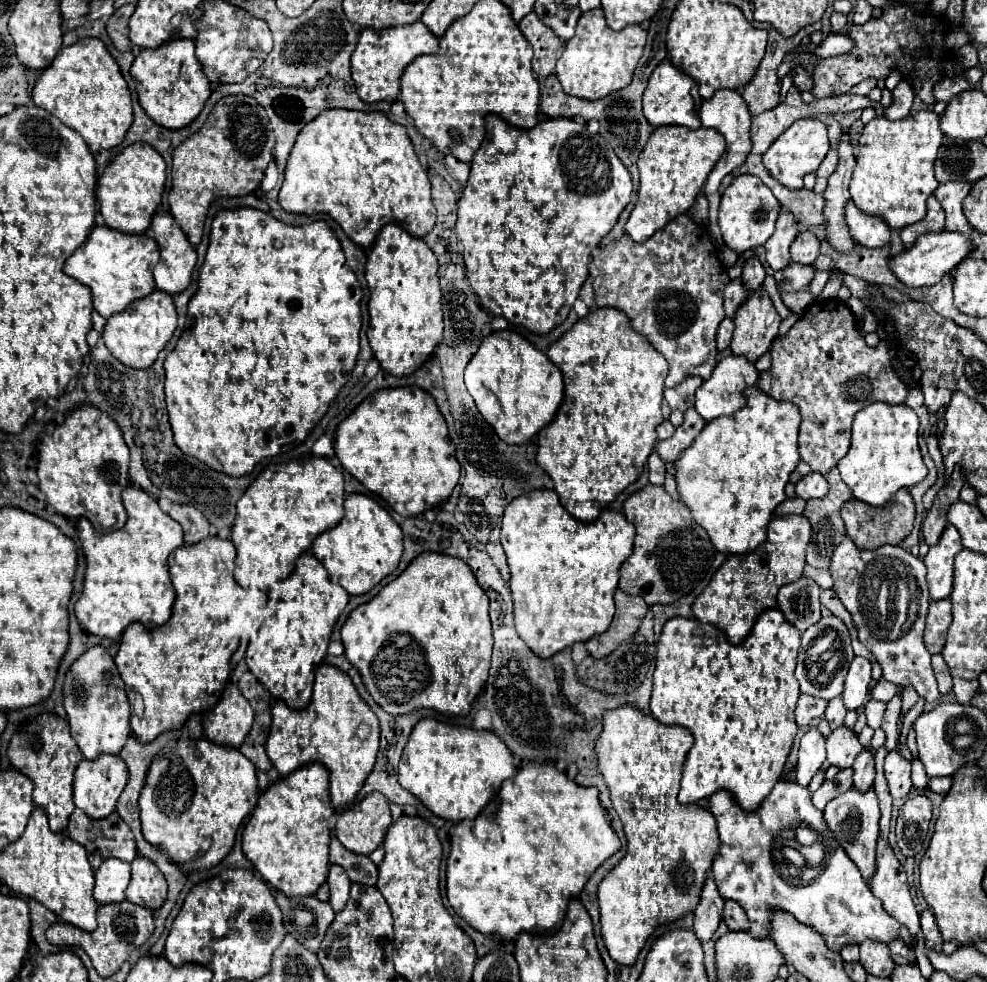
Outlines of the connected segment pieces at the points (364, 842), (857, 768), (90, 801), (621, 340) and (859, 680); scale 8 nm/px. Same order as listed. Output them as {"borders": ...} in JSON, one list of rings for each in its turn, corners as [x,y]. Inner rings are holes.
{"borders":[[[[369,793],[361,803],[339,815],[335,835],[345,849],[357,855],[369,855],[383,843],[389,825],[389,799],[379,793]]],[[[865,749],[853,763],[853,787],[859,791],[867,791],[875,781],[875,763]]],[[[99,755],[95,761],[83,759],[77,769],[75,769],[75,779],[73,779],[73,801],[75,805],[91,819],[105,819],[115,811],[117,799],[127,785],[129,773],[127,765],[119,755]]],[[[593,309],[555,341],[547,353],[563,373],[565,399],[555,421],[537,435],[537,463],[555,481],[561,505],[579,521],[595,521],[627,485],[637,481],[657,443],[655,429],[663,421],[661,403],[667,361],[627,325],[629,319],[619,309]]],[[[855,657],[851,661],[841,693],[847,711],[857,711],[867,701],[869,685],[871,685],[871,663],[865,657]]]]}

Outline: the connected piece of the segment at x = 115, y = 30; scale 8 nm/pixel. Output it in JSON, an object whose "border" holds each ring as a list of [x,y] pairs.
{"border":[[[127,3],[119,9],[115,9],[115,13],[107,19],[107,33],[115,45],[115,49],[119,51],[129,51],[131,49],[131,41],[129,41],[129,17],[133,15],[135,5]]]}

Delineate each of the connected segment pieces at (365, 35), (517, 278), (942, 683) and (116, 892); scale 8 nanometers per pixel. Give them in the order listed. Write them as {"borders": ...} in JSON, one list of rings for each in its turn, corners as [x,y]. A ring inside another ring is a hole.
{"borders":[[[[419,21],[413,25],[405,27],[389,27],[379,33],[377,45],[373,45],[373,31],[365,29],[361,31],[357,49],[351,55],[351,71],[353,71],[353,81],[357,87],[357,95],[367,101],[367,103],[377,103],[377,101],[397,101],[399,97],[399,83],[401,83],[401,73],[405,67],[421,57],[421,55],[435,55],[439,49],[439,39]]],[[[487,115],[485,127],[487,127],[487,135],[485,135],[479,151],[473,157],[469,181],[463,189],[461,199],[457,201],[459,219],[457,219],[455,231],[457,231],[459,243],[463,247],[467,281],[469,281],[473,293],[477,295],[479,303],[485,307],[487,313],[501,315],[511,325],[521,325],[521,327],[525,327],[527,331],[531,331],[535,335],[547,335],[553,327],[561,325],[567,319],[575,299],[579,297],[579,289],[581,289],[581,285],[585,283],[585,279],[589,275],[591,251],[613,229],[613,225],[617,223],[621,211],[631,201],[631,177],[629,177],[629,171],[625,169],[625,165],[613,153],[611,145],[601,135],[591,135],[587,131],[587,125],[579,125],[573,119],[547,119],[547,121],[537,123],[533,129],[519,129],[519,127],[513,127],[507,121],[499,119],[497,115]]],[[[933,655],[933,671],[935,671],[935,678],[941,695],[949,693],[953,687],[953,678],[951,673],[949,673],[947,663],[943,661],[941,655]]],[[[115,857],[107,859],[95,871],[95,901],[101,905],[121,903],[125,899],[125,889],[131,879],[131,865]]]]}

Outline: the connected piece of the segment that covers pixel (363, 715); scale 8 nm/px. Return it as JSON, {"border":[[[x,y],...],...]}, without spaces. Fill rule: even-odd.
{"border":[[[321,665],[315,673],[313,699],[307,709],[295,711],[285,703],[277,701],[271,709],[273,723],[267,739],[267,757],[281,777],[287,777],[291,771],[307,763],[323,763],[329,769],[329,793],[335,809],[347,807],[353,803],[355,795],[363,787],[365,779],[375,767],[379,751],[379,719],[369,709],[367,703],[359,697],[347,673],[337,667]],[[361,725],[369,727],[367,737],[359,737],[357,729]]]}

